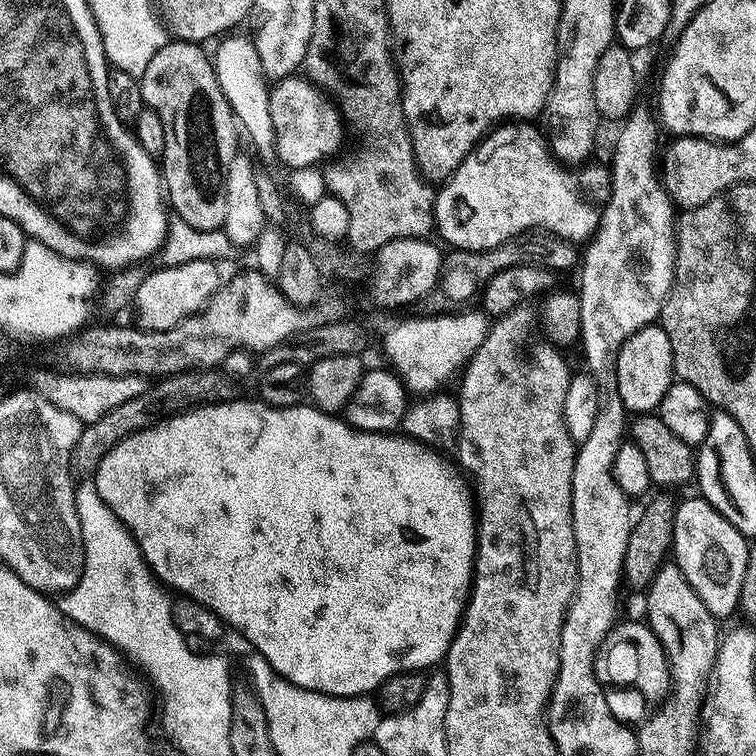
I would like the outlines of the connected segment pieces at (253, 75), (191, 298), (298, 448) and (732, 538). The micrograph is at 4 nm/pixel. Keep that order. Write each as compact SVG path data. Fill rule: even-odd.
M240 34L225 35L215 45L217 48L216 56L214 52L214 67L218 86L232 108L232 114L236 117L243 135L245 132L252 139L252 144L262 159L272 162L276 160L276 139L274 122L270 122L270 98L268 97L270 80L264 73L253 41L247 35L246 37L236 35Z
M188 261L182 265L157 267L157 272L147 273L136 288L134 309L136 308L135 323L145 332L154 330L170 330L178 322L200 311L208 303L222 283L218 266L215 261Z
M233 398L226 404L204 404L200 408L180 412L169 420L163 420L146 430L130 434L122 442L118 442L118 446L114 446L114 450L110 450L110 454L106 454L106 458L102 458L102 462L95 470L94 479L98 494L102 494L106 506L110 506L110 510L114 510L117 518L131 532L136 540L136 545L142 550L145 562L161 584L167 586L173 593L180 592L176 594L181 597L196 600L202 606L209 608L219 618L221 624L227 626L231 631L233 628L234 631L241 632L256 647L253 649L259 655L264 656L266 662L270 662L272 669L294 686L302 686L306 690L314 690L331 696L367 696L375 693L384 681L389 680L391 676L397 676L399 672L428 670L436 666L431 666L431 664L436 664L439 660L441 663L447 657L448 648L456 636L456 631L460 628L461 620L464 619L464 606L468 603L472 591L472 577L476 571L476 550L458 550L458 514L478 514L478 508L475 503L471 506L462 506L462 481L466 479L465 473L454 464L452 468L451 462L444 456L447 455L441 454L437 449L430 448L426 444L419 444L410 436L386 432L361 432L341 419L339 415L322 412L308 402L295 404L293 408L274 408L259 398L253 398L253 400ZM428 514L436 514L436 540L428 540Z
M681 499L676 505L671 555L675 567L680 568L686 582L690 582L694 594L702 598L702 606L706 606L712 616L723 618L740 607L749 541L733 524L726 522L708 500L695 499Z

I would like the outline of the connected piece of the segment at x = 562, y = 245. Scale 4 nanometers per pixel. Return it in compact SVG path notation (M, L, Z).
M533 230L512 236L493 248L481 252L471 252L457 248L449 251L444 257L444 265L440 268L438 282L422 301L423 307L432 314L452 314L463 309L467 300L472 300L483 293L484 288L502 270L510 270L510 266L542 266L551 272L563 274L567 268L575 269L578 264L578 248L571 240L555 236L553 232Z

